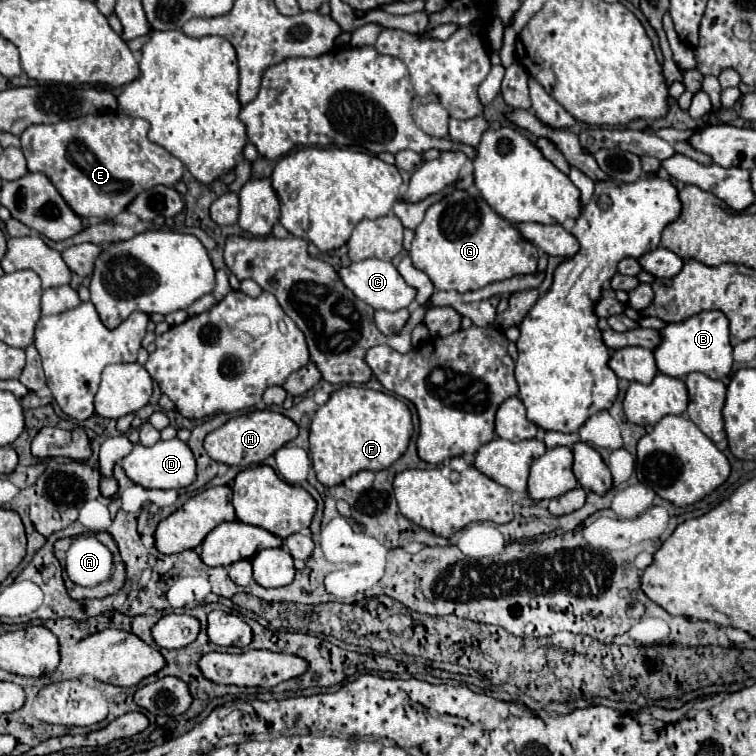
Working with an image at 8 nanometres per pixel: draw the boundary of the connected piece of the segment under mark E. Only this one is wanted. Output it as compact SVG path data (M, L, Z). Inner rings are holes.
M93 114L61 120L57 124L33 124L23 130L19 136L21 150L27 160L29 172L43 172L67 200L67 204L81 216L81 218L115 218L125 206L145 188L153 188L157 184L173 186L183 176L183 164L175 156L171 156L165 148L157 144L149 144L147 138L149 122L143 118L131 118L127 114Z

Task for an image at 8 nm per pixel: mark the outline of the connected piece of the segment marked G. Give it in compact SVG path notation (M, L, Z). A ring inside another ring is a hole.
M453 190L427 208L423 222L415 228L409 256L413 266L431 278L435 290L469 292L515 274L535 272L539 250L511 222L495 214L483 198Z

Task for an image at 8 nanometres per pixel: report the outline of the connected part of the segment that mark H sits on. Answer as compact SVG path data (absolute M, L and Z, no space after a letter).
M255 410L249 414L235 416L231 420L227 420L223 426L219 426L217 430L209 432L205 436L205 452L215 462L223 462L229 466L261 464L265 458L275 454L281 446L295 440L297 432L299 432L297 424L293 420L289 420L287 416L283 416L279 412L271 412L271 410Z

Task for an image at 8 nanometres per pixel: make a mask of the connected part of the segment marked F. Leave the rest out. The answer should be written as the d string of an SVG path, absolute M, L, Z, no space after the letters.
M361 386L335 390L311 420L309 450L317 480L337 486L361 470L389 468L407 450L411 432L411 412L399 398Z

